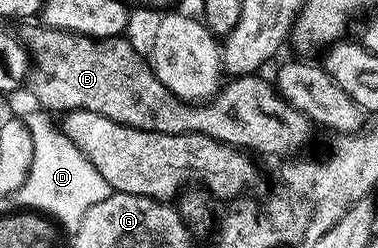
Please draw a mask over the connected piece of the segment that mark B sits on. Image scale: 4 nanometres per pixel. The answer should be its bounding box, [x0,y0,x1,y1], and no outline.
[20,24,310,160]

